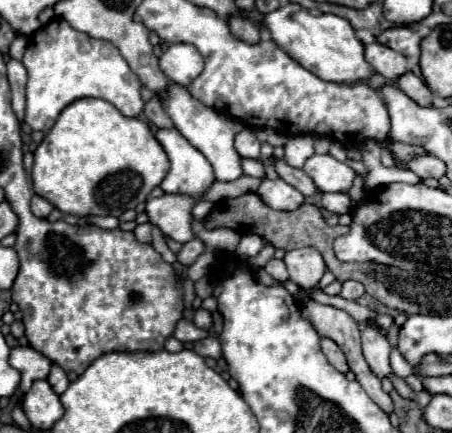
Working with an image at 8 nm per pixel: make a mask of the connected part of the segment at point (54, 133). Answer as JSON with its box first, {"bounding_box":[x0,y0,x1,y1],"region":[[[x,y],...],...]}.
{"bounding_box":[31,99,167,217],"region":[[[77,99],[75,103],[67,105],[51,131],[45,133],[43,141],[35,149],[35,161],[31,169],[33,191],[59,211],[79,217],[121,217],[123,211],[135,209],[139,203],[143,203],[151,189],[163,181],[163,175],[167,175],[167,155],[163,155],[163,147],[159,147],[153,131],[141,119],[123,117],[111,103],[103,99]]]}

